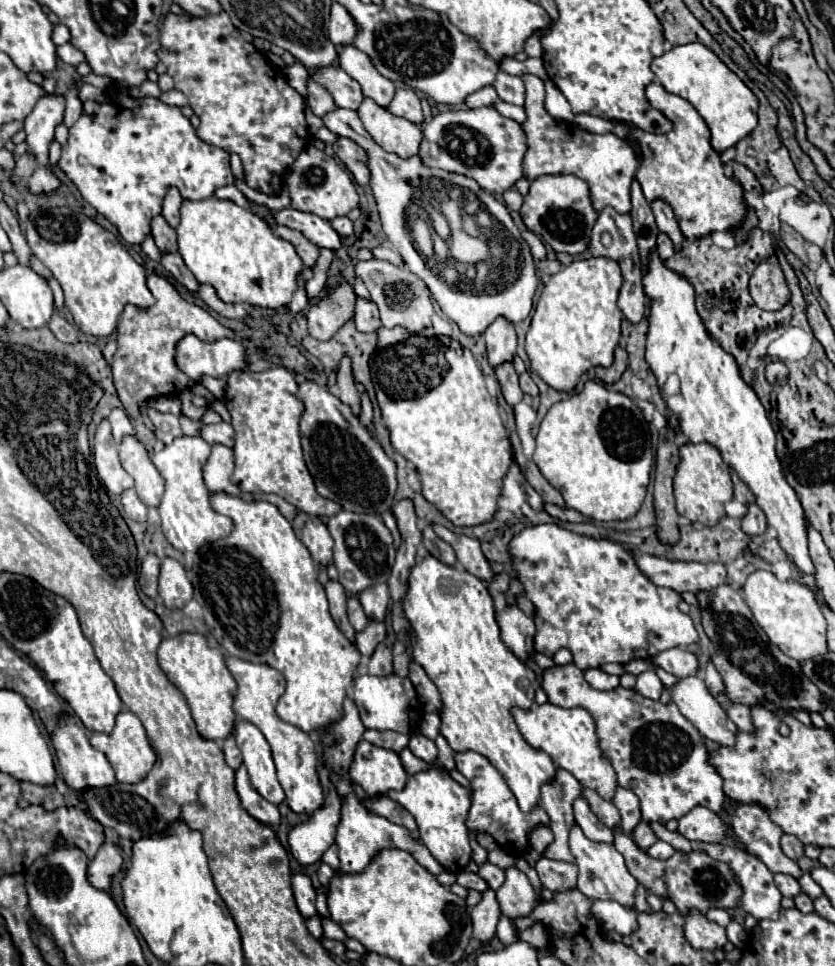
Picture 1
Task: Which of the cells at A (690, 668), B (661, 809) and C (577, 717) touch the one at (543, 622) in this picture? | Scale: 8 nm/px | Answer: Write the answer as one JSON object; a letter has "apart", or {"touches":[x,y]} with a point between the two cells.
{"A":{"touches":[667,649]},"B":{"touches":[577,666]},"C":"apart"}

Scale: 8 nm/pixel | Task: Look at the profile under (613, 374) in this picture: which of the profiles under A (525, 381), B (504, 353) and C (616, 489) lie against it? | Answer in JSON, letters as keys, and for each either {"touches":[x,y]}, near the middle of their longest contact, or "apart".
{"A":"apart","B":"apart","C":{"touches":[601,381]}}

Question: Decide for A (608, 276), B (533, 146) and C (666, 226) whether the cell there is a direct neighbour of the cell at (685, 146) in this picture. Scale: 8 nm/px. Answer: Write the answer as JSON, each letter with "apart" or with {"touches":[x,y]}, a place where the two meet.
{"A":"apart","B":{"touches":[600,133]},"C":{"touches":[673,212]}}

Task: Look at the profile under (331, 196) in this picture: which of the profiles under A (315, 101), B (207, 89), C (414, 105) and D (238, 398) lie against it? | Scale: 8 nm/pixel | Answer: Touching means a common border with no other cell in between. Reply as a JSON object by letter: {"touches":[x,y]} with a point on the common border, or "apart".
{"A":"apart","B":{"touches":[295,159]},"C":"apart","D":"apart"}

